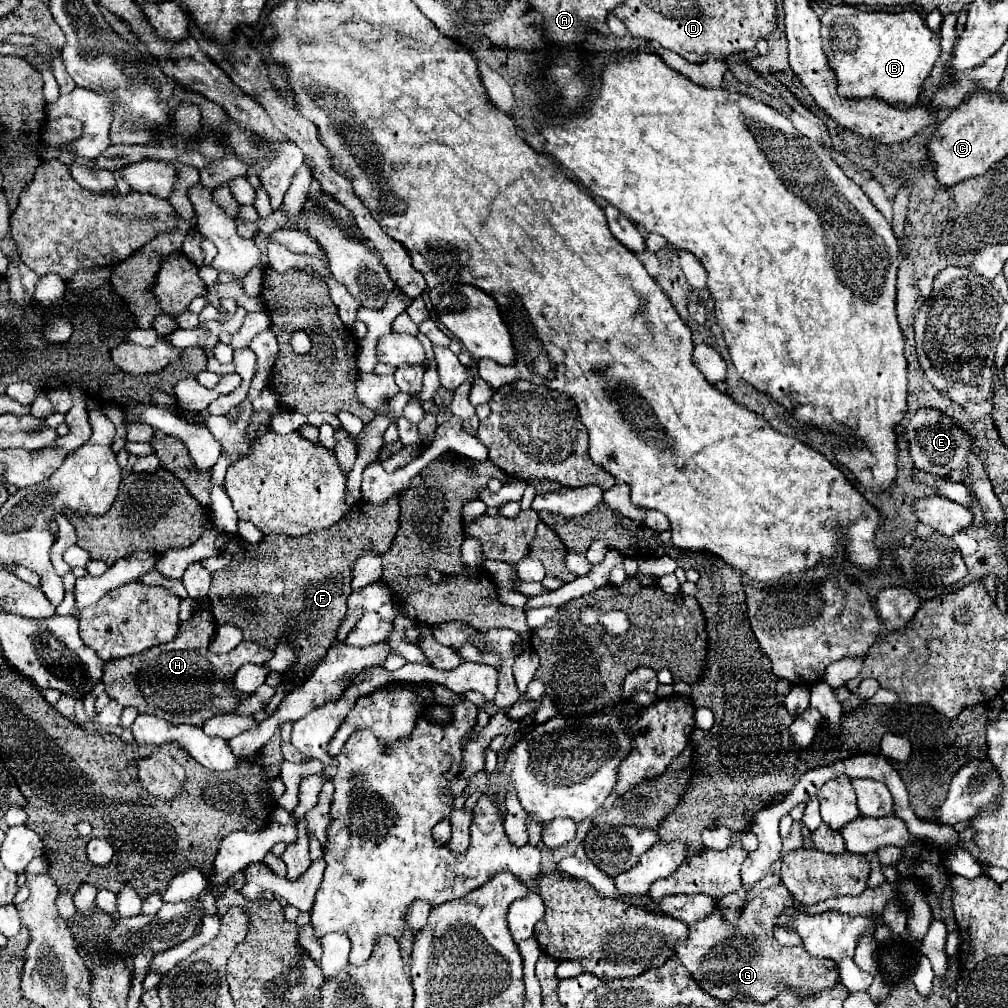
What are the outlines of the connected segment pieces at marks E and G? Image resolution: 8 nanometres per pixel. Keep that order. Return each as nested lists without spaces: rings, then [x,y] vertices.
[[[918,410],[912,420],[908,422],[906,430],[904,430],[904,436],[908,440],[908,452],[910,452],[910,458],[914,462],[914,466],[918,470],[924,470],[924,472],[932,472],[932,474],[938,474],[938,476],[948,476],[950,470],[966,470],[966,452],[970,448],[974,448],[976,452],[980,452],[976,446],[974,446],[974,438],[968,436],[950,416],[946,414],[940,414],[938,410]]]
[[[780,884],[766,888],[744,906],[736,926],[724,922],[718,912],[696,924],[690,924],[690,936],[686,942],[680,942],[676,946],[676,954],[680,962],[690,970],[698,986],[720,1002],[740,996],[748,996],[754,1002],[770,1002],[784,988],[798,990],[800,994],[812,994],[838,984],[836,964],[832,964],[830,960],[808,956],[804,948],[782,946],[772,936],[774,920],[780,914],[788,912],[792,904],[794,898],[786,890],[786,886]]]

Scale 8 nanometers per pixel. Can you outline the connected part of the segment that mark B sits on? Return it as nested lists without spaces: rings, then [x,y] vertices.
[[[832,6],[822,18],[822,42],[828,56],[828,64],[838,80],[837,92],[844,98],[880,98],[888,104],[906,104],[908,107],[918,102],[924,80],[928,78],[934,62],[940,56],[940,36],[928,32],[924,18],[918,12],[862,12],[848,10],[838,12]]]

